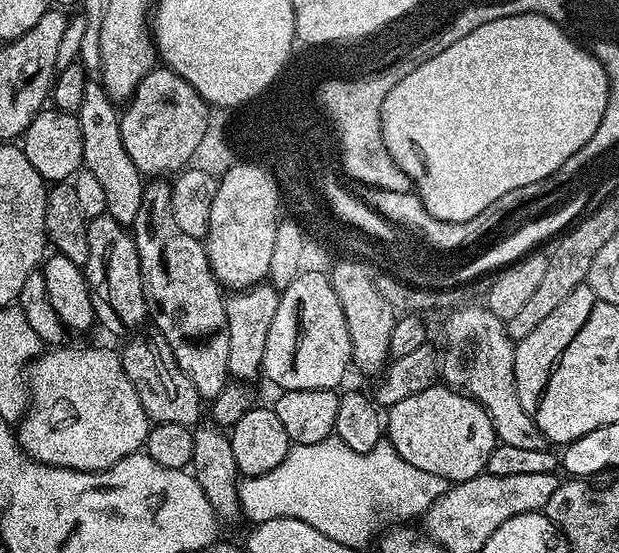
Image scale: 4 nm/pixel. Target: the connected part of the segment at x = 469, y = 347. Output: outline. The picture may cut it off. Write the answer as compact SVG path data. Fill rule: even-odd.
M476 303L465 306L463 309L453 309L446 314L443 321L443 357L441 353L441 381L449 389L455 389L466 397L473 398L478 405L489 415L493 423L493 431L496 438L502 444L509 447L521 447L537 451L548 448L549 442L539 428L533 423L533 419L521 407L521 399L517 399L517 387L515 386L515 347L507 334L504 321L493 311L489 311L482 304Z

